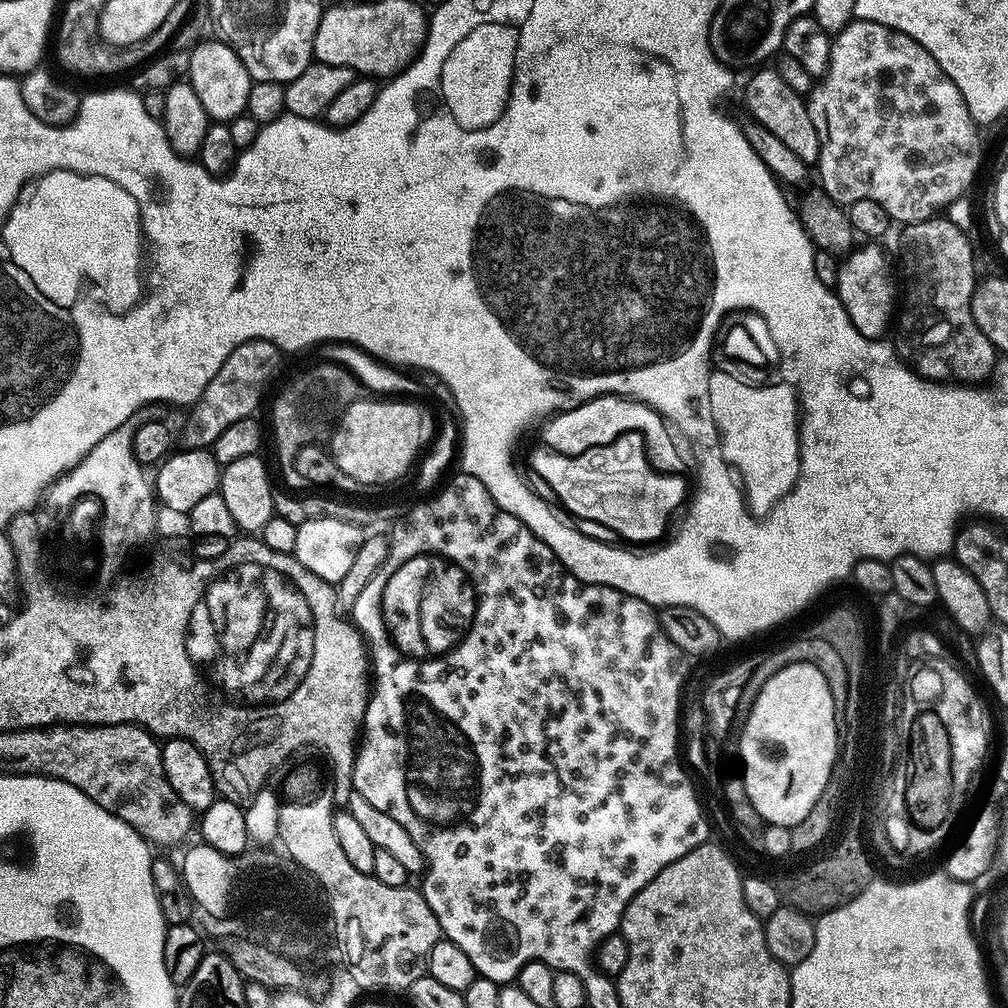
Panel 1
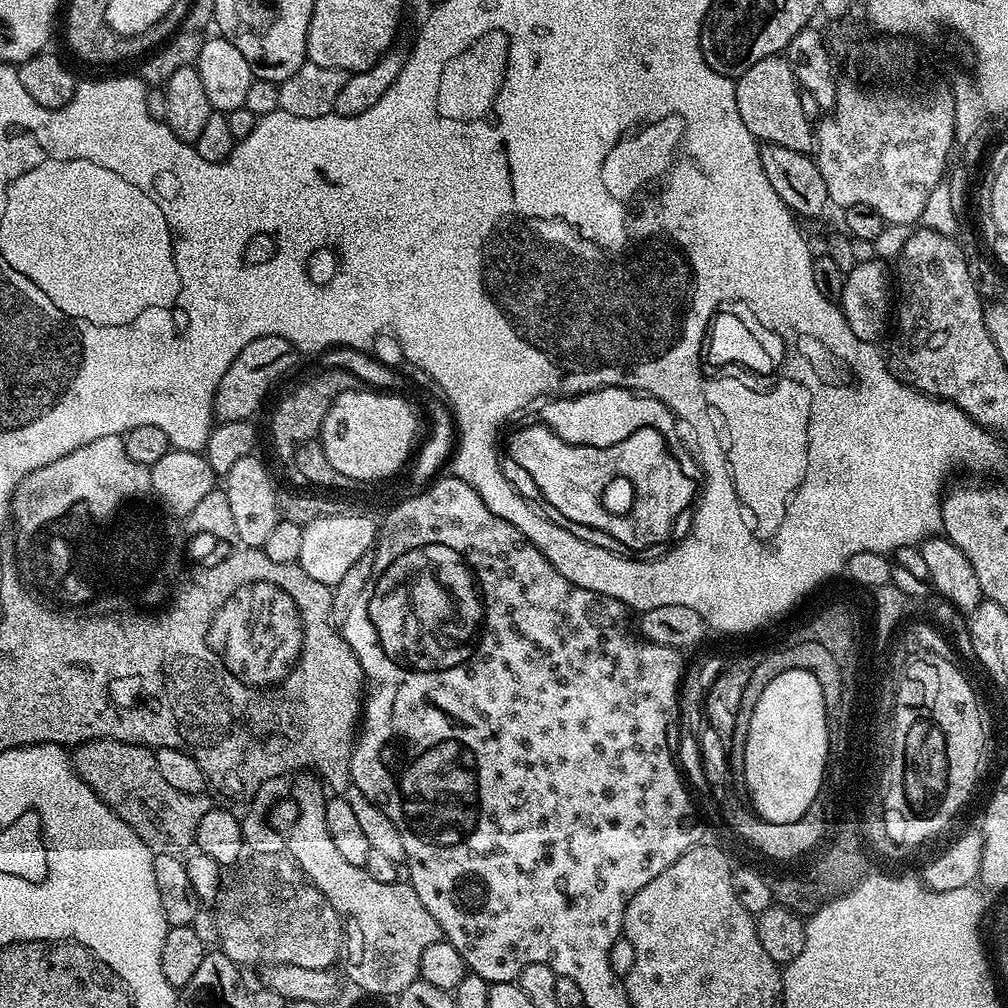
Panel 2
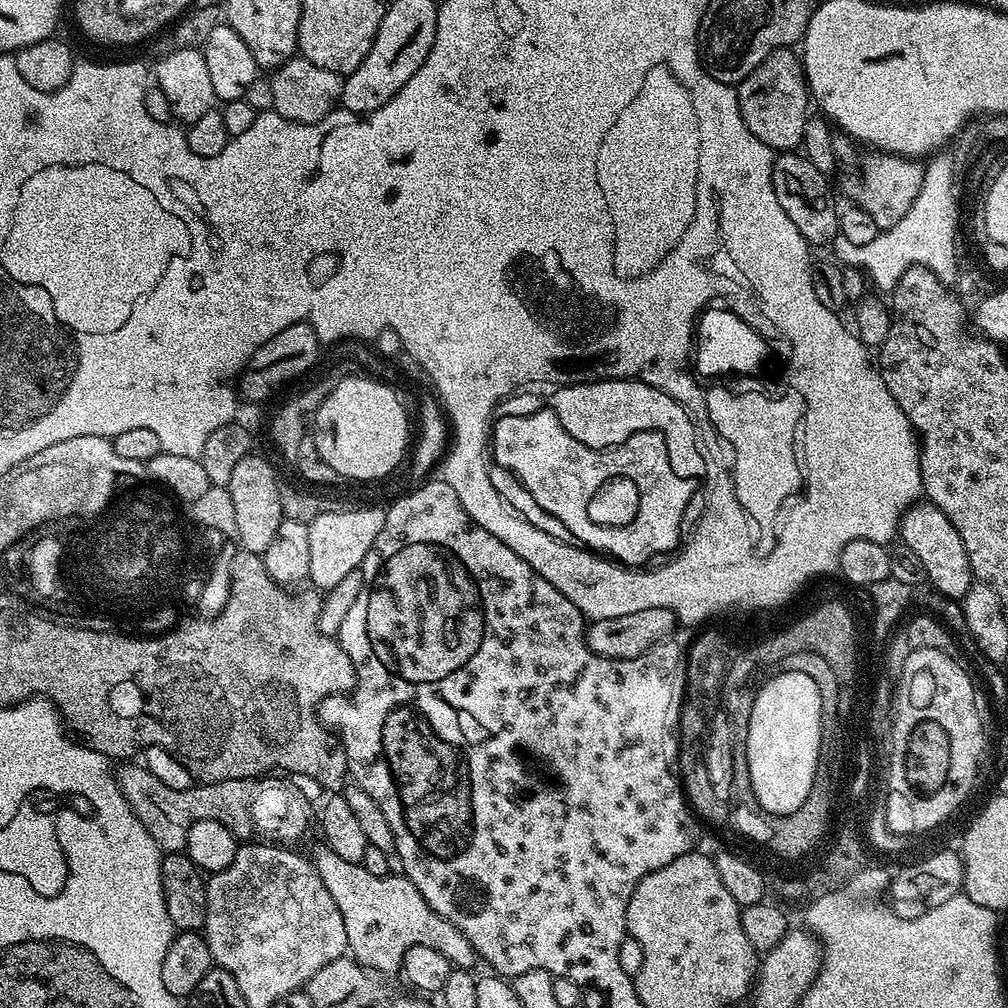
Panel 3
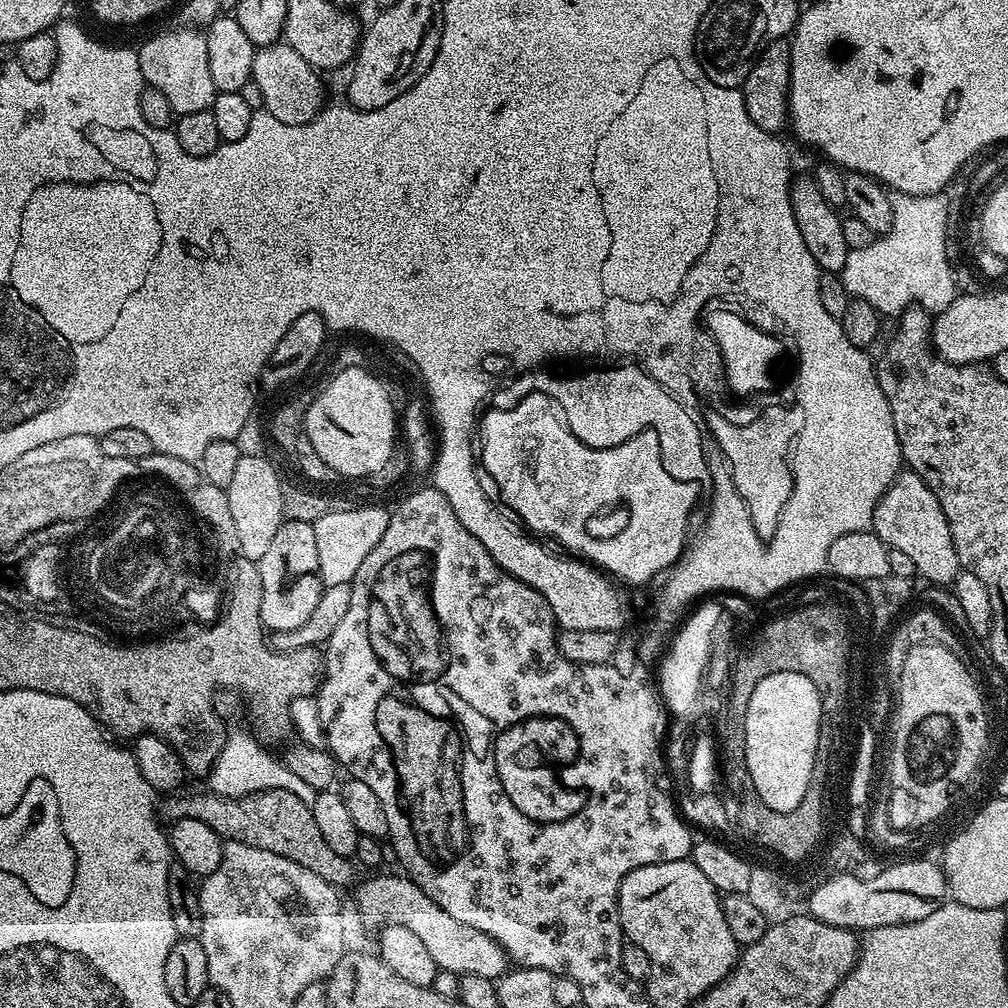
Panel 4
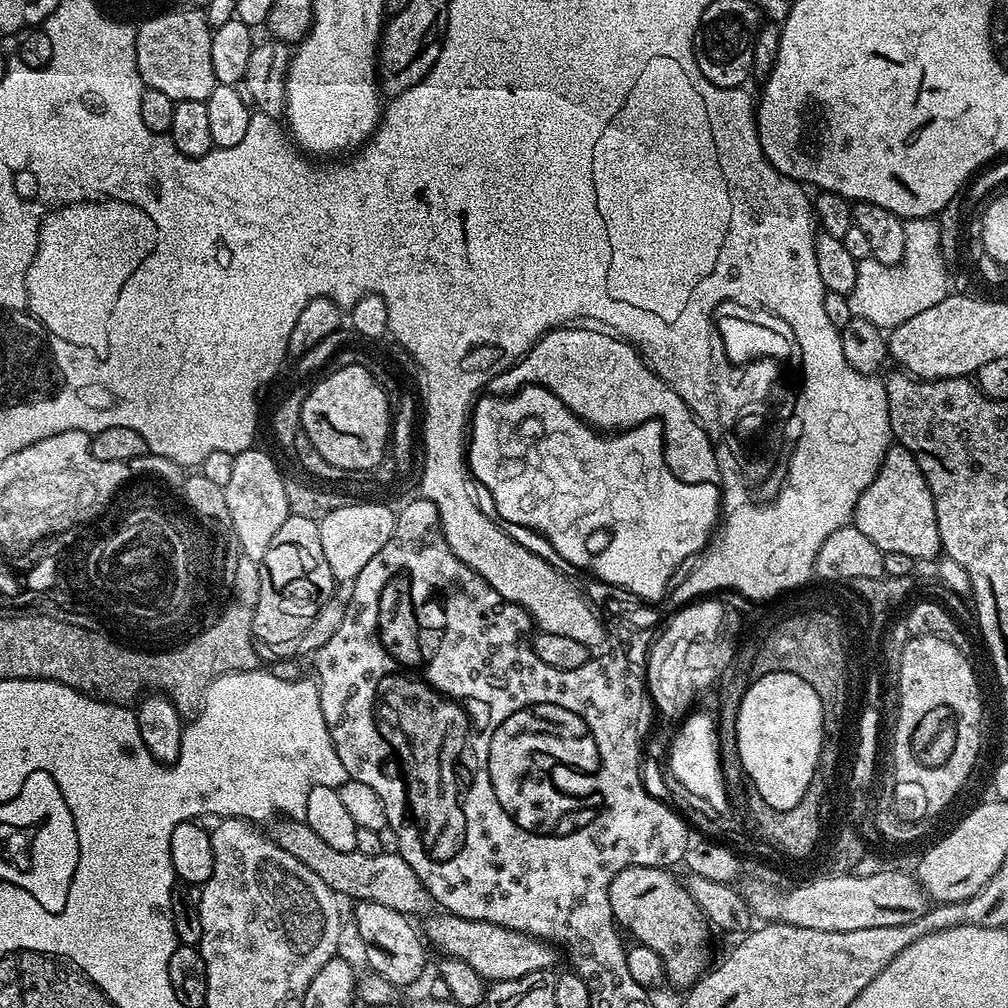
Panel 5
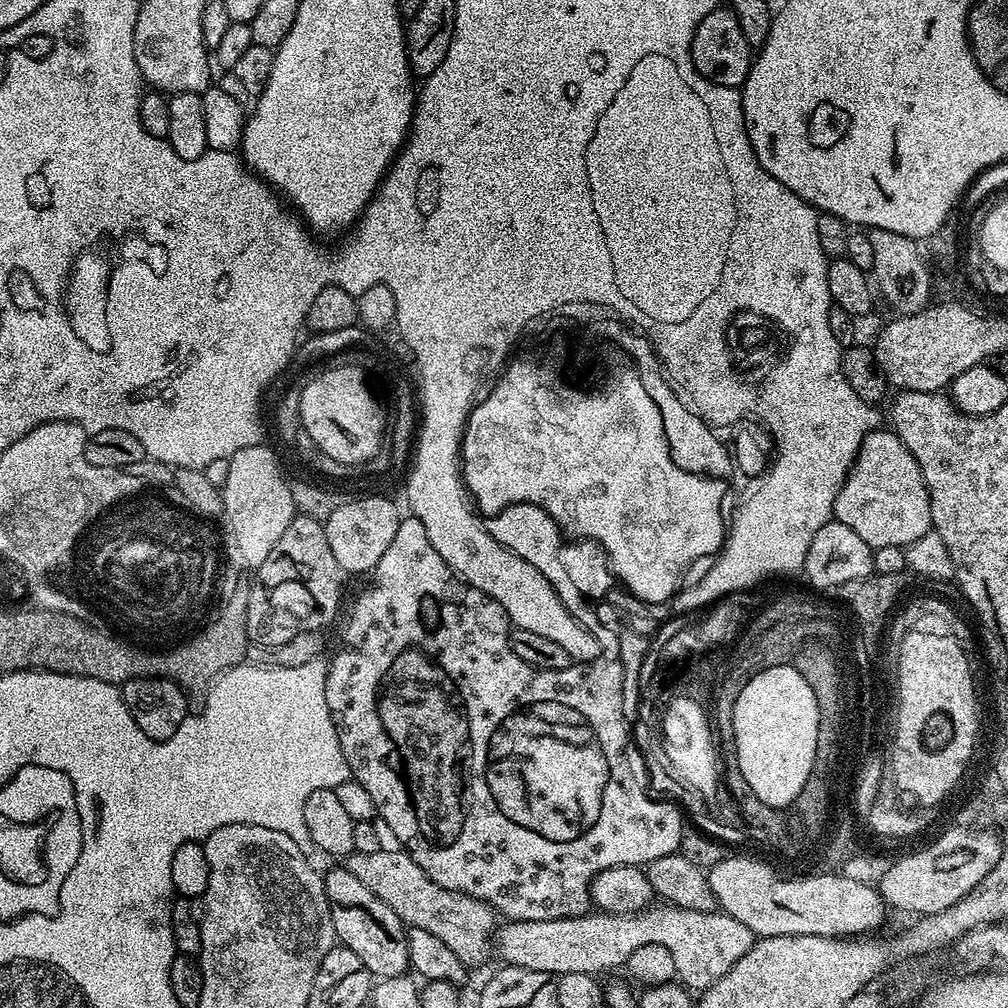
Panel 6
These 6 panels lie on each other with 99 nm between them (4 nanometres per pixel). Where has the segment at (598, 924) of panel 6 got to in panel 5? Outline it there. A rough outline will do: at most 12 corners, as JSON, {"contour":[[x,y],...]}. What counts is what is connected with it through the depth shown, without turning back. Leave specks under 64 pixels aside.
{"contour":[[445,911],[422,932],[485,982],[555,965],[547,940]]}

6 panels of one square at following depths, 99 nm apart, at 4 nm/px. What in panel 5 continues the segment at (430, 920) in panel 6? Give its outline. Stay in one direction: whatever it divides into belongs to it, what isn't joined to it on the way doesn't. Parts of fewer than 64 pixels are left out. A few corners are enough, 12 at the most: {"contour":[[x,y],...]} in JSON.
{"contour":[[303,820],[272,839],[337,897],[409,918],[433,907],[400,853],[333,850]]}

